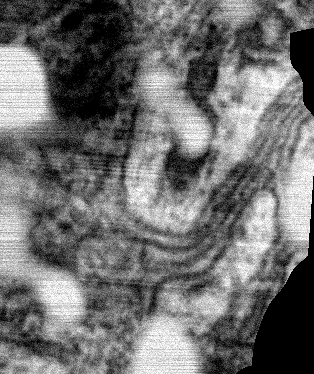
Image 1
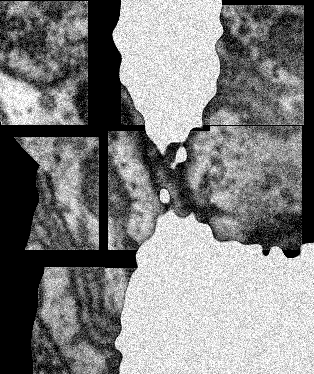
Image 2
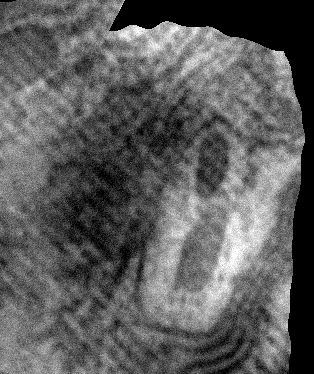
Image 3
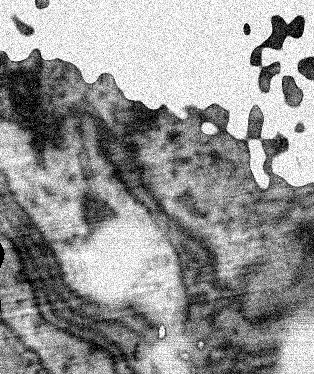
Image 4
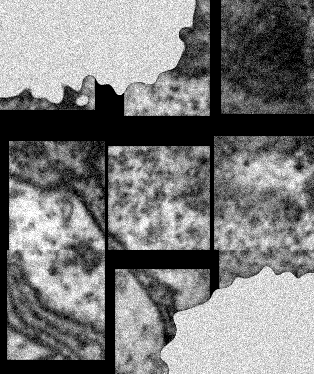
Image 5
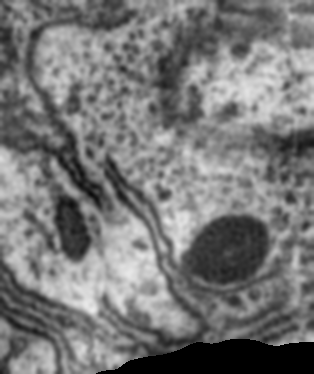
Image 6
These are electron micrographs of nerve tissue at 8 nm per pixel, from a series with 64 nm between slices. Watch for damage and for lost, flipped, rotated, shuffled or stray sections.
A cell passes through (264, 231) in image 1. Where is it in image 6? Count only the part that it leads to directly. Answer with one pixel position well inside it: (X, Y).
(29, 362)

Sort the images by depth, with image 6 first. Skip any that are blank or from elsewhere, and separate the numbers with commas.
6, 5, 4, 2, 3, 1

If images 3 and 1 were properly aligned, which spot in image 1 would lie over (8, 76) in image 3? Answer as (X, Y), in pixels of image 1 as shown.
(25, 10)

